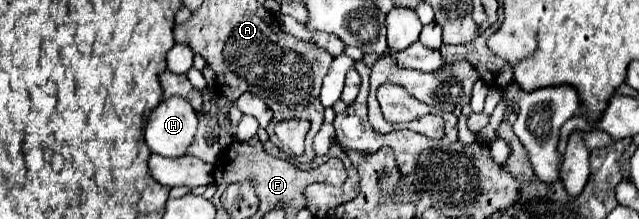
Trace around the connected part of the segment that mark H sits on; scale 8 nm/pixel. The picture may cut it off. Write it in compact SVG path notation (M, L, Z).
M174 96L158 104L158 108L150 114L146 124L146 144L154 154L178 158L184 156L190 142L196 136L198 114L194 108Z

